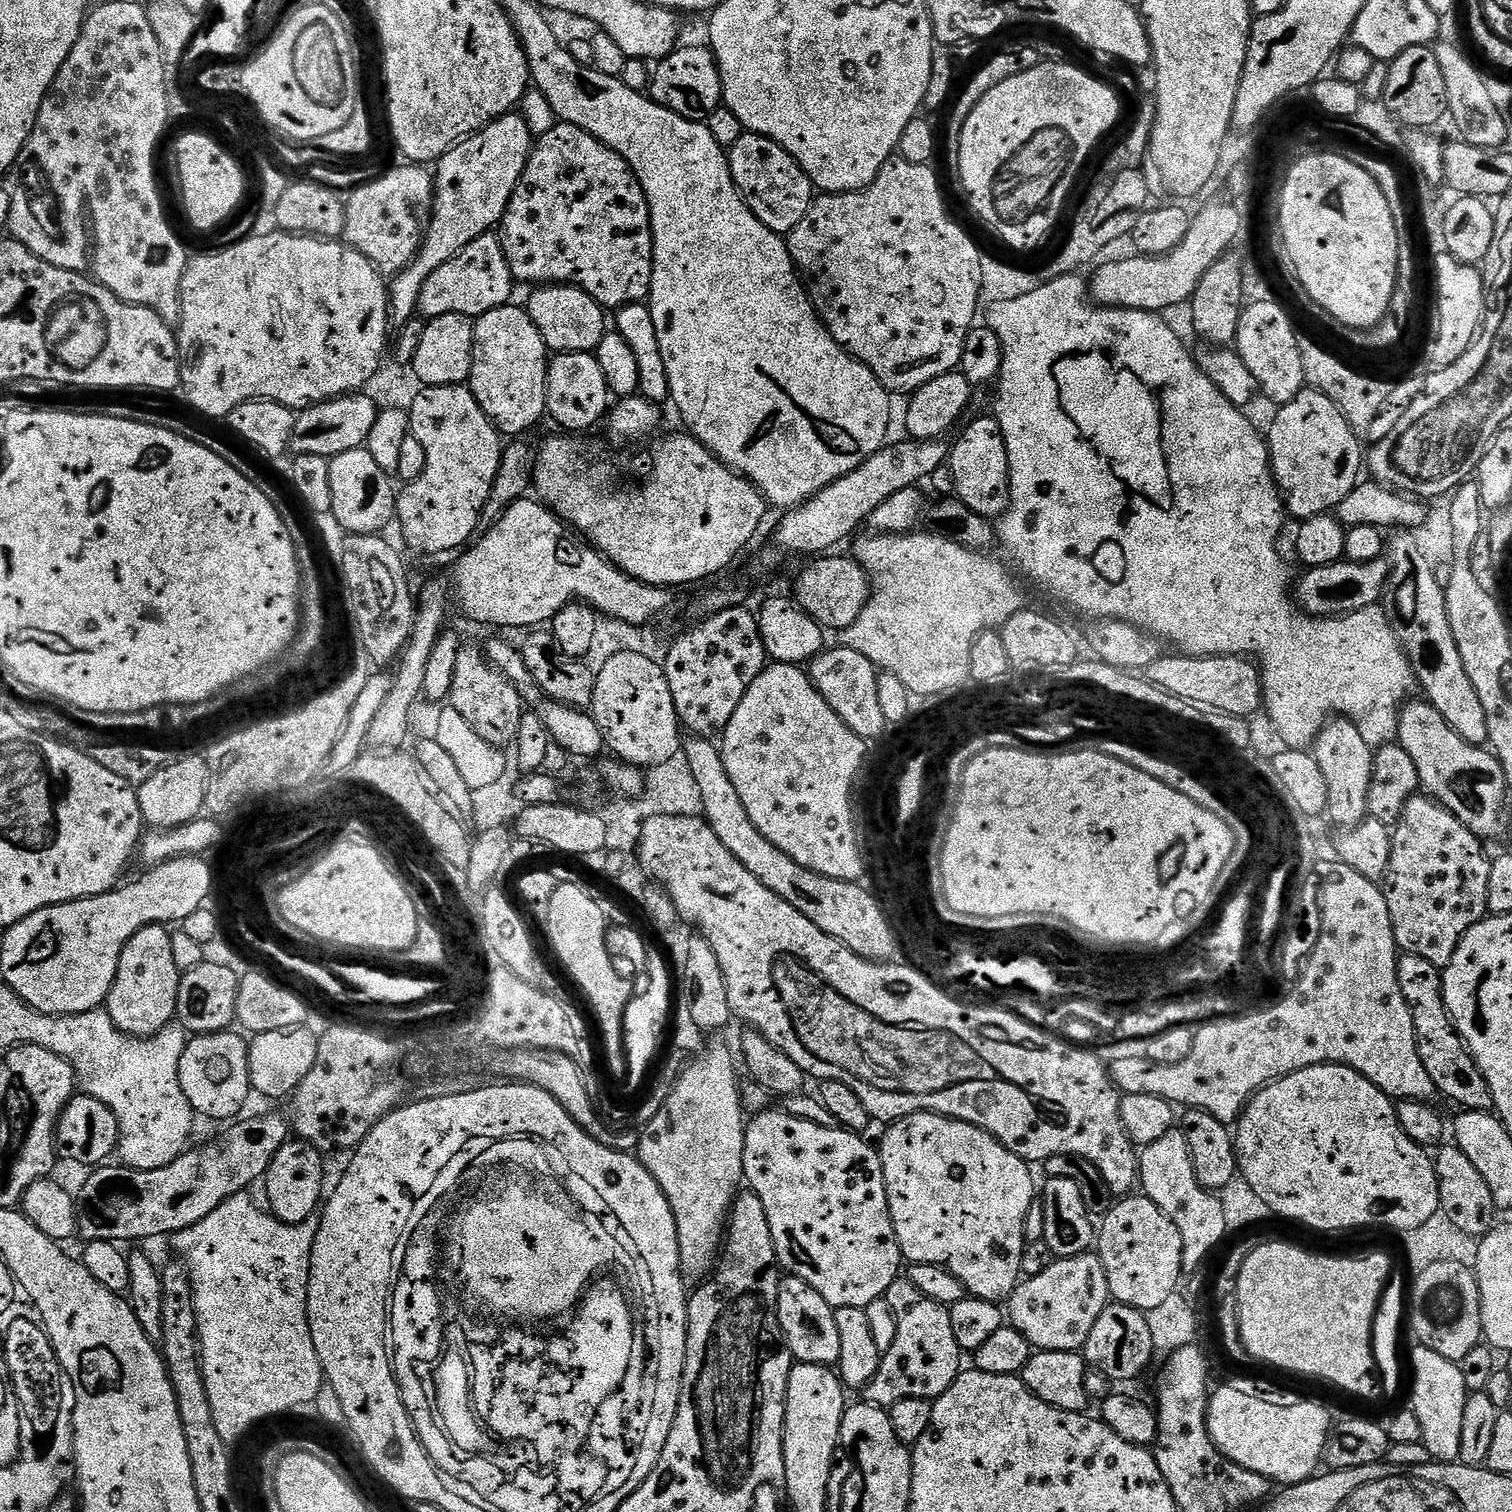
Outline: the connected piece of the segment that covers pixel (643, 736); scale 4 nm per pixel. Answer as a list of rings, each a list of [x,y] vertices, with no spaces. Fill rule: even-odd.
[[[630,651],[620,652],[610,658],[596,675],[594,698],[590,714],[603,732],[605,747],[625,764],[637,764],[641,769],[651,770],[659,764],[679,757],[682,752],[682,725],[674,710],[674,698],[666,679],[663,665]]]

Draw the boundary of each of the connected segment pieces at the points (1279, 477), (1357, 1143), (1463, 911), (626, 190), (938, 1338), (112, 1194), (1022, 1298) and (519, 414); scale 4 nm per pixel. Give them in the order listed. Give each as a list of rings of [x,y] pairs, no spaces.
[[[1305,386],[1295,398],[1290,402],[1279,405],[1275,409],[1276,417],[1272,420],[1272,425],[1269,426],[1268,432],[1266,428],[1266,439],[1268,442],[1268,456],[1272,459],[1272,476],[1276,479],[1276,486],[1280,489],[1280,494],[1284,498],[1284,506],[1289,517],[1292,516],[1296,522],[1303,522],[1314,518],[1315,516],[1323,516],[1331,513],[1342,502],[1342,498],[1346,498],[1346,494],[1350,494],[1350,490],[1354,490],[1358,481],[1361,479],[1360,468],[1362,472],[1362,441],[1360,437],[1354,434],[1354,430],[1346,422],[1346,418],[1338,410],[1338,406],[1334,402],[1330,402],[1330,398],[1326,398],[1326,394],[1322,394],[1317,388],[1309,388]]]
[[[1315,1064],[1284,1076],[1280,1080],[1272,1081],[1256,1093],[1248,1101],[1244,1111],[1240,1113],[1240,1118],[1234,1125],[1234,1139],[1239,1175],[1244,1176],[1246,1182],[1250,1182],[1250,1186],[1254,1186],[1254,1194],[1258,1194],[1258,1198],[1262,1198],[1262,1202],[1266,1202],[1266,1206],[1270,1206],[1270,1210],[1277,1217],[1285,1216],[1288,1220],[1297,1220],[1298,1223],[1305,1224],[1308,1230],[1315,1230],[1317,1227],[1338,1228],[1340,1225],[1362,1225],[1369,1221],[1379,1221],[1381,1229],[1397,1228],[1397,1233],[1403,1234],[1422,1226],[1422,1222],[1434,1218],[1441,1211],[1441,1177],[1436,1176],[1436,1168],[1432,1165],[1431,1158],[1428,1157],[1431,1155],[1425,1149],[1419,1148],[1406,1134],[1406,1130],[1402,1130],[1392,1097],[1378,1090],[1374,1082],[1370,1082],[1347,1064]]]
[[[1417,794],[1406,802],[1406,810],[1392,828],[1390,866],[1382,881],[1401,953],[1426,958],[1441,970],[1448,967],[1462,938],[1489,915],[1486,882],[1490,882],[1492,860],[1484,848],[1485,841],[1431,796]]]
[[[558,122],[549,133],[539,137],[535,141],[532,155],[526,162],[526,170],[514,190],[514,194],[508,203],[508,209],[504,219],[498,225],[500,245],[504,251],[506,262],[512,271],[513,281],[531,286],[547,286],[549,284],[573,284],[576,288],[582,289],[594,302],[598,302],[605,310],[615,310],[627,304],[642,304],[652,294],[652,219],[646,202],[646,194],[638,182],[638,178],[630,170],[630,166],[614,150],[610,150],[598,138],[586,134],[573,124]]]
[[[897,1278],[888,1287],[886,1299],[897,1322],[897,1333],[893,1345],[880,1357],[878,1374],[862,1389],[863,1399],[885,1410],[906,1398],[935,1401],[962,1371],[962,1353],[950,1327],[950,1311],[934,1298],[926,1298],[907,1278]]]
[[[252,1116],[243,1120],[229,1127],[233,1128],[221,1138],[220,1144],[185,1150],[174,1162],[158,1170],[97,1167],[84,1188],[78,1208],[79,1239],[125,1242],[148,1240],[151,1236],[171,1238],[214,1214],[231,1196],[251,1189],[255,1180],[263,1181],[274,1154],[290,1139],[290,1124],[280,1116]]]
[[[1086,1251],[1080,1256],[1065,1256],[1053,1259],[1052,1265],[1042,1274],[1021,1279],[1006,1301],[1006,1316],[1011,1327],[1018,1330],[1026,1338],[1033,1349],[1041,1352],[1080,1352],[1086,1338],[1090,1338],[1090,1330],[1094,1330],[1094,1322],[1098,1322],[1098,1314],[1110,1303],[1106,1270],[1102,1266],[1099,1255]]]
[[[509,302],[501,308],[482,314],[475,321],[474,350],[472,351],[472,375],[470,387],[478,406],[492,420],[496,431],[508,438],[516,438],[519,432],[528,432],[540,419],[546,416],[548,399],[548,366],[550,353],[544,345],[542,334],[538,334],[538,326],[530,319],[523,307],[515,308]]]

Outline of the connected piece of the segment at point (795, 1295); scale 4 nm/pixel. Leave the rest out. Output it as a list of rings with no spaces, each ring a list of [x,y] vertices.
[[[788,1274],[778,1286],[776,1317],[780,1323],[782,1339],[793,1361],[801,1364],[839,1365],[842,1345],[838,1343],[838,1327],[835,1322],[836,1309],[802,1278]]]

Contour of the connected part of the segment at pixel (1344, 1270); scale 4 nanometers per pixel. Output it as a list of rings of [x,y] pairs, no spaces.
[[[1256,1244],[1252,1249],[1250,1258],[1240,1271],[1240,1277],[1236,1279],[1236,1313],[1240,1319],[1240,1337],[1244,1343],[1244,1351],[1249,1357],[1261,1360],[1264,1364],[1273,1364],[1276,1368],[1285,1368],[1288,1372],[1301,1372],[1304,1376],[1313,1376],[1316,1380],[1329,1380],[1332,1384],[1337,1384],[1340,1388],[1345,1388],[1348,1392],[1353,1392],[1356,1396],[1368,1396],[1372,1392],[1372,1387],[1378,1384],[1378,1369],[1376,1367],[1376,1354],[1372,1346],[1372,1334],[1374,1324],[1368,1319],[1366,1305],[1376,1301],[1380,1284],[1384,1283],[1385,1272],[1388,1272],[1388,1262],[1382,1256],[1374,1256],[1366,1261],[1336,1261],[1323,1260],[1318,1258],[1314,1250],[1308,1252],[1304,1248],[1299,1248],[1296,1244]]]

